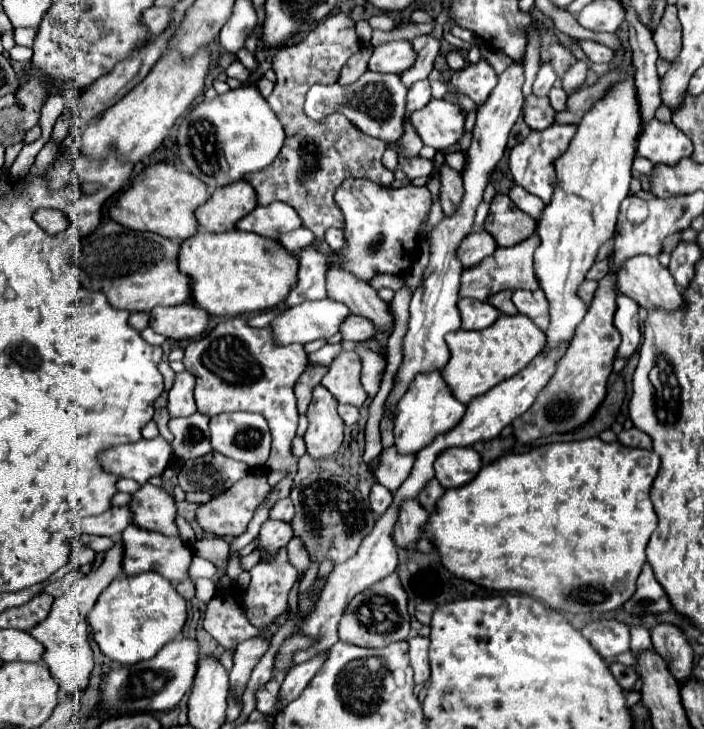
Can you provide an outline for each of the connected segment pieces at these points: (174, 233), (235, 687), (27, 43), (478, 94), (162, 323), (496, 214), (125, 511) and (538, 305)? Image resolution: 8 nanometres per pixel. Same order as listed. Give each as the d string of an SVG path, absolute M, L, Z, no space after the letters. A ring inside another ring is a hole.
M167 163L149 165L133 185L109 207L111 219L123 223L125 227L133 227L135 231L151 231L169 239L187 239L199 231L199 223L195 217L195 209L209 199L205 193L205 185L201 179L195 179L185 169Z
M257 637L251 641L243 641L233 655L233 669L229 671L229 695L231 699L239 699L243 707L243 691L247 689L251 671L259 663L259 659L269 649L269 641L265 637Z
M15 29L15 43L23 47L33 47L37 29Z
M481 59L475 65L467 65L461 71L455 71L449 79L449 83L469 99L473 99L477 105L483 105L493 87L497 85L497 73L491 69L491 65Z
M191 303L175 307L155 307L151 311L151 327L169 339L195 339L205 333L207 325L209 313Z
M495 195L491 201L491 211L485 219L485 231L495 237L499 247L511 247L535 233L535 221L519 211L507 195Z
M127 505L111 507L103 515L85 517L81 521L81 531L89 535L105 535L111 539L119 539L123 529L131 523L131 511Z
M541 289L537 291L513 291L513 303L519 309L519 313L529 315L535 325L539 325L543 331L549 327L549 303Z

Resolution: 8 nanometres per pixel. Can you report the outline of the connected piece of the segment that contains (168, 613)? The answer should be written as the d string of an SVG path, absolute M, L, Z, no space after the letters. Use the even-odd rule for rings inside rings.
M121 575L99 595L87 621L95 643L109 659L121 665L135 665L155 657L165 643L179 637L187 621L187 603L161 575Z

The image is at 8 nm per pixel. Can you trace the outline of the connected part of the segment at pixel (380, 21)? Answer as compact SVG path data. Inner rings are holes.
M375 15L375 17L371 17L371 19L369 19L369 25L371 25L373 29L381 29L381 31L391 31L391 29L395 27L393 19L387 17L387 15Z

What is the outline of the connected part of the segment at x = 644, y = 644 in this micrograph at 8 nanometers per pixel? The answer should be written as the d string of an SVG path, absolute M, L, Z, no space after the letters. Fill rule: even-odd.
M633 625L631 627L631 651L639 653L643 649L651 649L651 637L643 625Z

